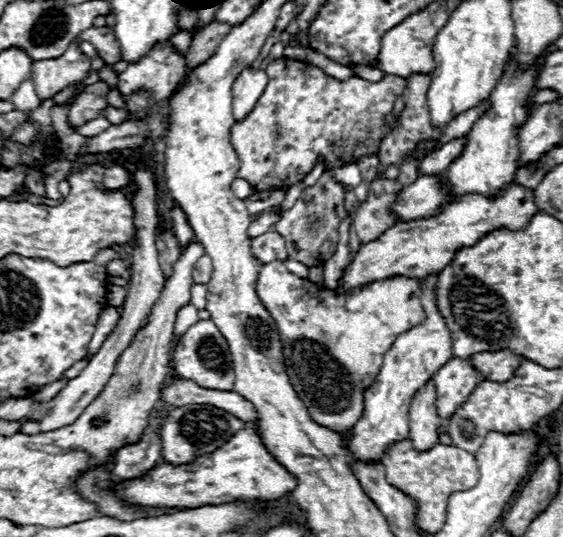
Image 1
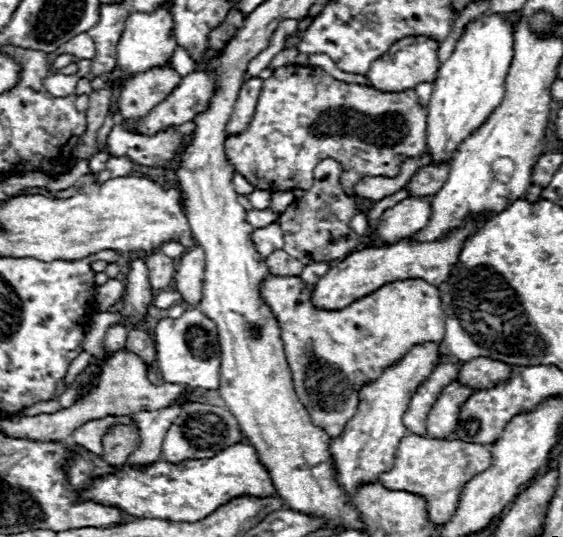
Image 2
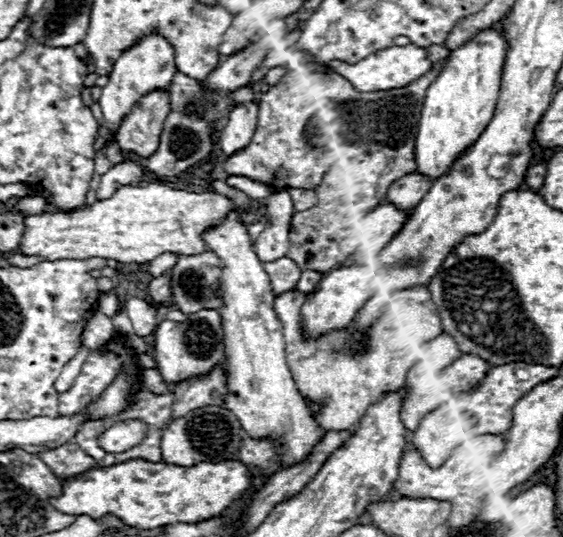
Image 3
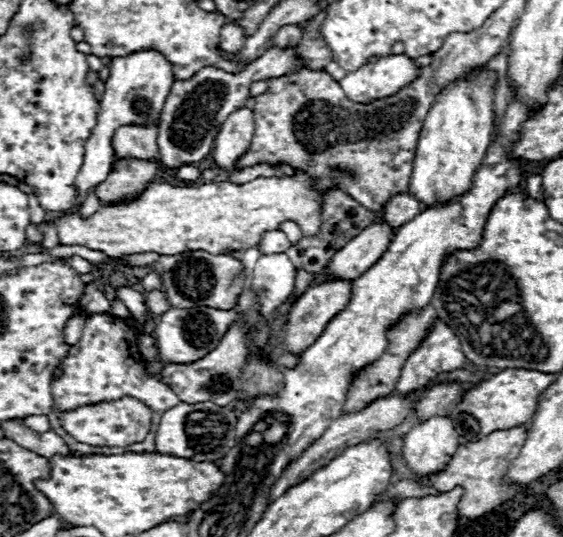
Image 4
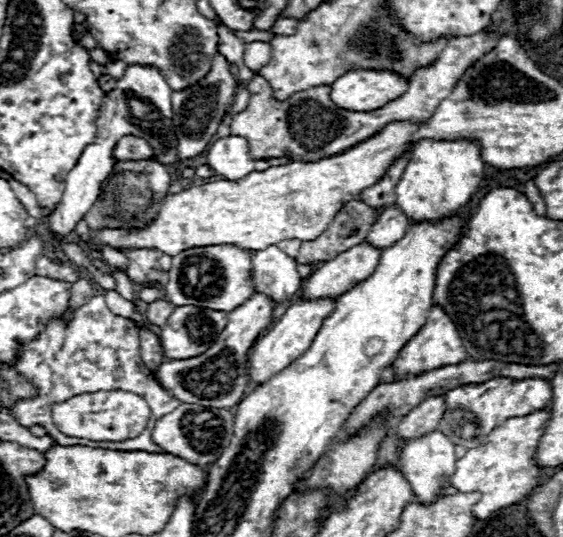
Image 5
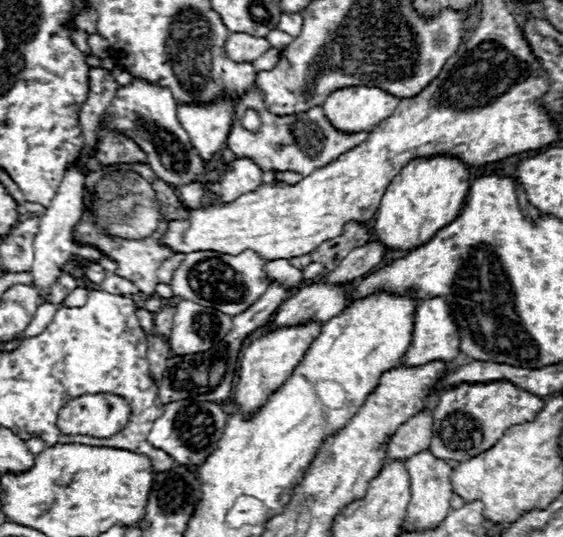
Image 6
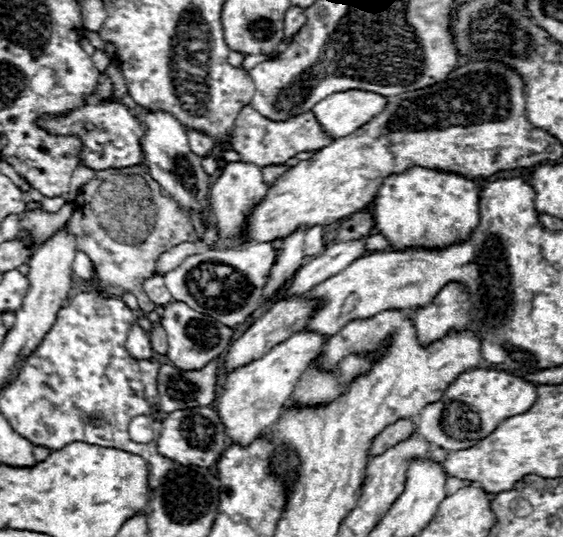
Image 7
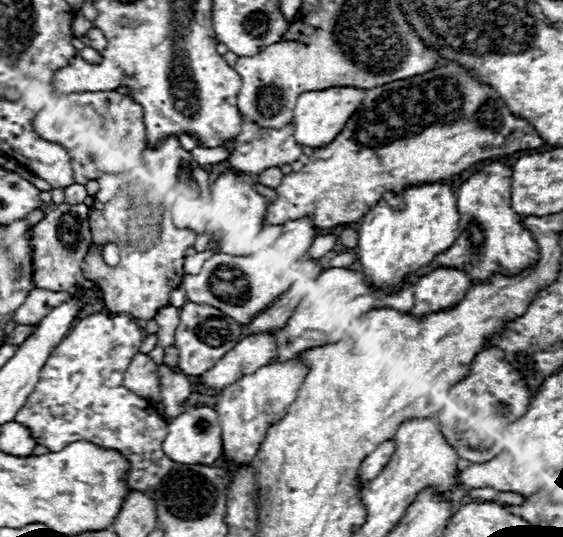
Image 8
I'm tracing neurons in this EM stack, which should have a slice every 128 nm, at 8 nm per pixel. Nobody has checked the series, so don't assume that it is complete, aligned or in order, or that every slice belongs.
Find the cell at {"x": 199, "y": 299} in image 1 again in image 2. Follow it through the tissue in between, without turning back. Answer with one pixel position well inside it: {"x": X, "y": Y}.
{"x": 164, "y": 301}

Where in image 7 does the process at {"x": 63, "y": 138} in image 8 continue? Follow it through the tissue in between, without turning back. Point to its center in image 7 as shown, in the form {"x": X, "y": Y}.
{"x": 110, "y": 120}

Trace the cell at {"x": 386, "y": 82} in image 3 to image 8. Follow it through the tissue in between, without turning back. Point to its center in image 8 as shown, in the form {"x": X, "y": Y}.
{"x": 319, "y": 117}

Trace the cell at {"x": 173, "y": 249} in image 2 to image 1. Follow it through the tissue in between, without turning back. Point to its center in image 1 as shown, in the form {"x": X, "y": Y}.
{"x": 183, "y": 231}

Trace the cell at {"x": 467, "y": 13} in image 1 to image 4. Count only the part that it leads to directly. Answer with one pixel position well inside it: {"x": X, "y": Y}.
{"x": 456, "y": 136}

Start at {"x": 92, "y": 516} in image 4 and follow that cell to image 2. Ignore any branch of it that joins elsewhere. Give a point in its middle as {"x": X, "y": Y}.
{"x": 190, "y": 491}

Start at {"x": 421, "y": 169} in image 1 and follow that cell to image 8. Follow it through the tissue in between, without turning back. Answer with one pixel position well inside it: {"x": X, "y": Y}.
{"x": 281, "y": 311}

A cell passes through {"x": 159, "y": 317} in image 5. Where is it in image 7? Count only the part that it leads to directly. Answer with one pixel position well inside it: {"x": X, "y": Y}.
{"x": 158, "y": 340}

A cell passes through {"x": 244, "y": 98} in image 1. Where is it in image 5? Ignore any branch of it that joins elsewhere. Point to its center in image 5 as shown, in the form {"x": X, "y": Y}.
{"x": 230, "y": 157}

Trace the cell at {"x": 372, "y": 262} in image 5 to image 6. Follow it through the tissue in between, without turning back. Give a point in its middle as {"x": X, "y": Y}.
{"x": 313, "y": 304}

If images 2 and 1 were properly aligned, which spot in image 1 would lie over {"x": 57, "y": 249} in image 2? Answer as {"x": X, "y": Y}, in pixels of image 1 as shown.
{"x": 68, "y": 250}

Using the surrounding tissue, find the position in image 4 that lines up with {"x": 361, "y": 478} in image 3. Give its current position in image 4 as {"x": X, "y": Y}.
{"x": 358, "y": 473}

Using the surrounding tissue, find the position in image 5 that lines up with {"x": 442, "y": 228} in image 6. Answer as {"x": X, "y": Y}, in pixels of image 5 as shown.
{"x": 449, "y": 226}

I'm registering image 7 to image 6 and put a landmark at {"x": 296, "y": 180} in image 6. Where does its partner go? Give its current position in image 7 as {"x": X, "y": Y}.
{"x": 291, "y": 165}

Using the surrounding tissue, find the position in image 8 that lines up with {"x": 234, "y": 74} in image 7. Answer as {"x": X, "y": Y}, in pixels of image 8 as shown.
{"x": 226, "y": 60}

